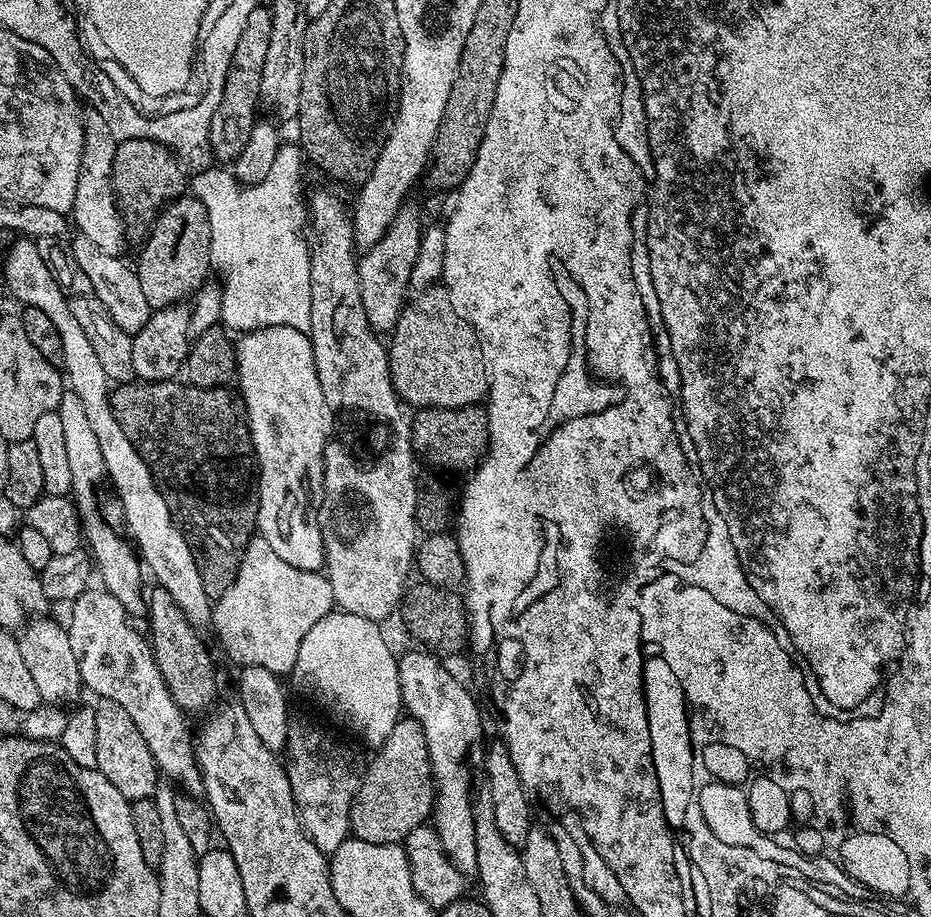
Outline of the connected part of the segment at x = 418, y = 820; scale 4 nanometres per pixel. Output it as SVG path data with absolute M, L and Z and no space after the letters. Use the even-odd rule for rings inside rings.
M402 718L390 730L390 738L375 749L376 757L363 769L360 788L352 800L349 810L351 835L362 842L375 844L400 844L412 830L425 823L436 806L436 782L432 779L432 763L426 744L426 734L417 720Z

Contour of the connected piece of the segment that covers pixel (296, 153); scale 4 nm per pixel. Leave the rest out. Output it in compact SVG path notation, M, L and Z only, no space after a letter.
M284 142L262 182L240 184L224 166L199 169L189 179L191 195L206 208L210 223L210 260L212 268L222 276L221 321L231 331L245 333L272 325L308 331L312 257L305 236L307 205L301 198L303 164L306 156L299 143Z

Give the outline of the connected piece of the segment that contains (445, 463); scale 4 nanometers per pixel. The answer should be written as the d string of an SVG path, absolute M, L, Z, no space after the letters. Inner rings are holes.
M471 404L461 408L421 408L415 415L411 417L412 447L423 463L425 460L448 472L467 473L484 459L489 441L487 407Z

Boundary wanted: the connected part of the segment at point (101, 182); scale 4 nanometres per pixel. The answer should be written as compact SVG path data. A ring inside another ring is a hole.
M85 107L83 113L84 145L78 166L78 188L74 190L74 206L70 213L70 220L79 235L90 238L90 242L95 242L100 249L106 250L106 254L120 256L123 253L126 229L112 189L114 154L118 139L111 132L110 126L106 126L98 110Z

